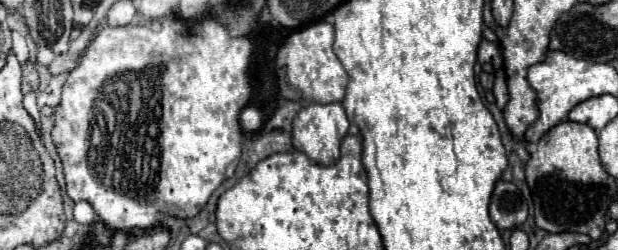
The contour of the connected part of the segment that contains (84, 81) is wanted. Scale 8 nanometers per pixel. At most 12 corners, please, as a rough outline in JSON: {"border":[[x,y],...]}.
{"border":[[105,26],[51,132],[113,230],[195,216],[241,158],[251,42]]}

